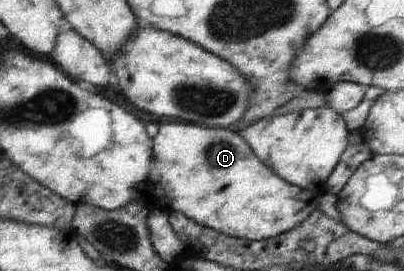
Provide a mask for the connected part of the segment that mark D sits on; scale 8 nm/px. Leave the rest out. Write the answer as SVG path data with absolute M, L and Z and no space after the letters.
M189 122L164 123L158 129L153 145L156 159L149 181L155 188L158 201L163 203L168 212L182 213L199 225L218 231L220 234L244 240L273 239L291 231L313 212L319 210L320 196L280 179L256 158L252 149L236 131Z

